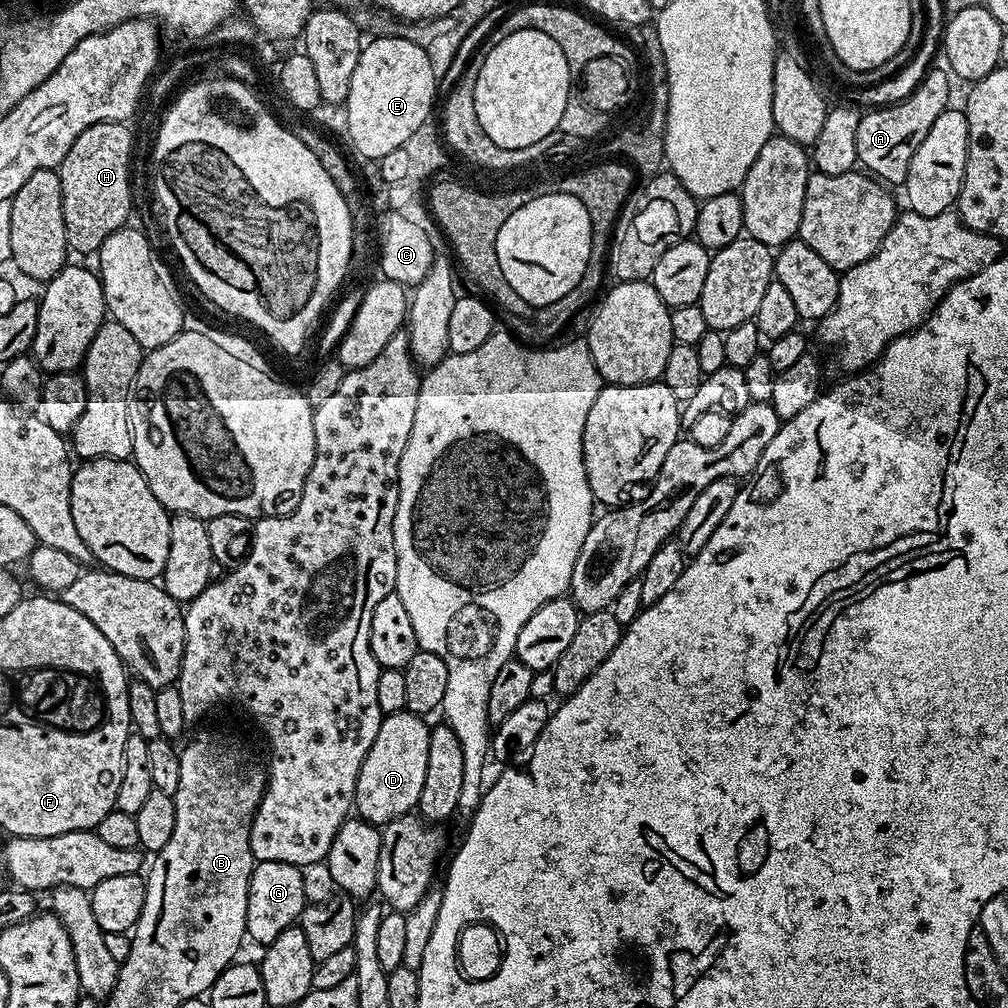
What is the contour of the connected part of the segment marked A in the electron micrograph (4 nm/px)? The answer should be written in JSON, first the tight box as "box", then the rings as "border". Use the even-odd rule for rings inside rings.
{"box":[857,68,953,185],"border":[[[941,68],[934,69],[905,100],[888,104],[885,108],[876,108],[873,112],[865,111],[861,115],[857,132],[859,167],[885,185],[903,185],[910,170],[910,158],[914,158],[914,150],[922,146],[922,138],[926,138],[930,126],[934,126],[938,114],[942,114],[950,106],[948,95],[952,92],[953,81],[949,73]]]}

